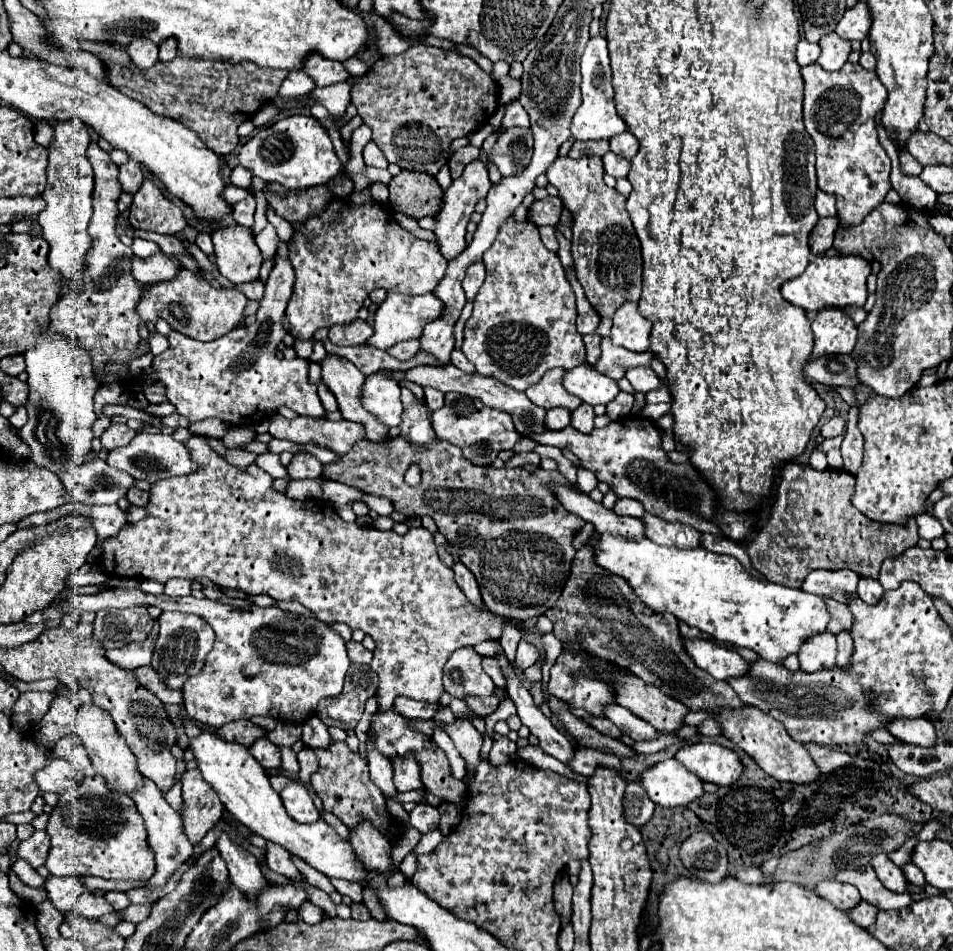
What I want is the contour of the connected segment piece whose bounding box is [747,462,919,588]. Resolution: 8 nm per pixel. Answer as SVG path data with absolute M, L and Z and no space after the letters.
M789 462L781 470L781 482L777 486L775 504L771 508L769 520L763 526L761 534L757 534L747 544L747 554L751 558L751 564L757 572L761 572L771 582L801 588L803 580L813 570L853 570L859 578L877 578L881 562L885 558L893 558L903 554L907 548L917 546L919 534L917 534L917 522L909 520L905 526L885 526L879 522L873 522L865 518L855 506L851 506L849 496L853 494L855 478L847 470L835 470L827 468L823 472L813 470L811 466L801 466L795 462Z

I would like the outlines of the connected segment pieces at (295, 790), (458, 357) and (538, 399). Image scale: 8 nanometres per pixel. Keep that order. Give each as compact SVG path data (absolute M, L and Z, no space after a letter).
M289 782L281 792L279 792L283 806L287 814L297 820L297 822L315 822L319 820L319 812L309 796L309 790L301 782Z
M453 350L453 354L451 354L451 362L453 362L459 370L463 370L463 372L469 372L469 374L475 372L475 366L463 356L461 350Z
M553 368L549 370L549 374L545 374L545 378L541 378L541 382L529 386L525 390L525 394L531 398L533 404L549 410L549 408L567 408L567 410L575 410L581 400L573 394L567 394L561 380L565 376L567 370L561 370L561 368Z

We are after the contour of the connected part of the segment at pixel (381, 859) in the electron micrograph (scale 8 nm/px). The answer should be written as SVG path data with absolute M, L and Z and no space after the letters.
M361 818L361 822L349 830L349 842L361 854L361 860L373 872L385 872L391 868L391 848L387 846L389 838L377 830L369 820Z

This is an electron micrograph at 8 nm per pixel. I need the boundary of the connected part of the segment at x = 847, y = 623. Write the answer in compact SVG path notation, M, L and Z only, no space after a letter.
M831 598L825 600L825 604L829 606L829 614L831 614L831 622L829 622L829 632L831 634L839 634L839 632L851 632L853 626L853 614L849 612L849 606L839 604Z

